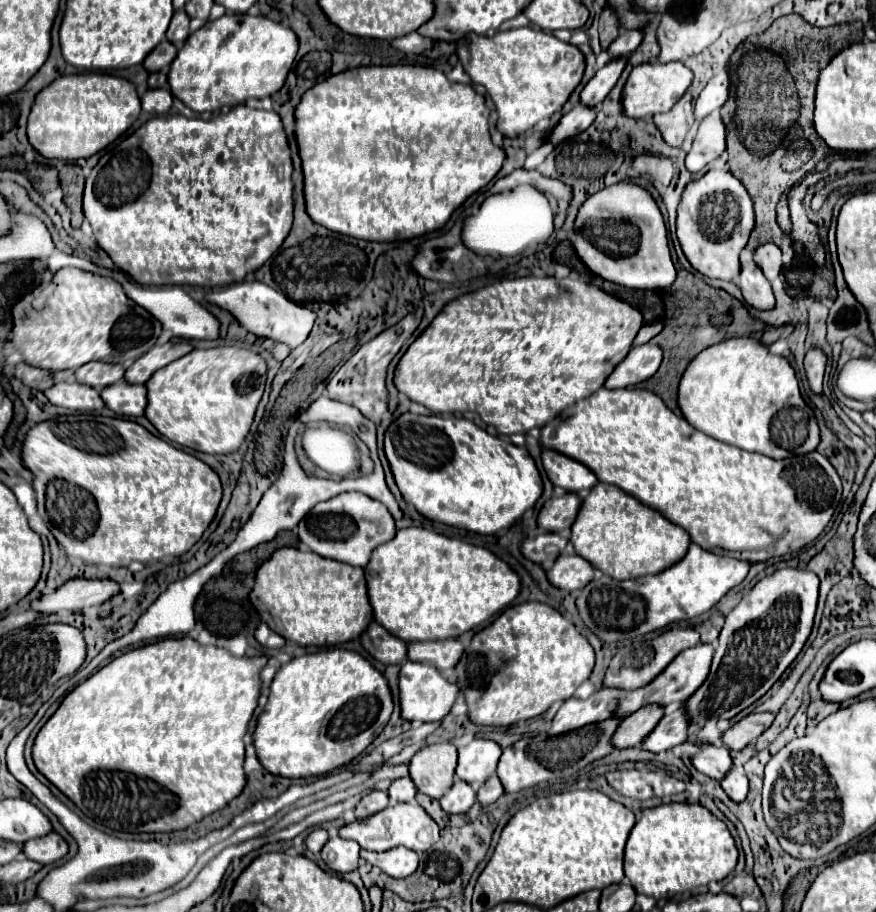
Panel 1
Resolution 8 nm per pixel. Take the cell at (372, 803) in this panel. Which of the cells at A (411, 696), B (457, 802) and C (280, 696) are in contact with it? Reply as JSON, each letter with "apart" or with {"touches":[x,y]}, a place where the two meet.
{"A":"apart","B":"apart","C":"apart"}

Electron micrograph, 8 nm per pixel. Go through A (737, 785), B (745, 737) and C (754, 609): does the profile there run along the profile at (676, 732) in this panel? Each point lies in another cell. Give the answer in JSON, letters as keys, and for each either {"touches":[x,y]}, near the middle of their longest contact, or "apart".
{"A":"apart","B":"apart","C":{"touches":[688,714]}}

